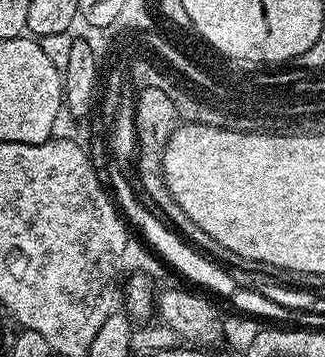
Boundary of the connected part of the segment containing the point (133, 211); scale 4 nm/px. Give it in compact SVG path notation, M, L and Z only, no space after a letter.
M120 181L120 185L116 185L115 191L110 194L128 225L147 242L150 249L150 244L152 244L153 251L178 274L188 279L190 281L188 282L189 284L202 288L209 294L214 293L224 299L230 299L231 303L238 310L248 315L272 319L274 321L271 322L274 323L289 322L291 309L282 307L281 304L273 303L270 299L263 298L258 292L250 291L249 288L240 287L234 277L229 272L226 272L224 268L218 267L208 257L202 256L196 249L186 243L182 243L182 239L178 239L177 234L172 237L174 231L170 231L167 224L161 221L147 204L136 205L136 201L132 201L134 193L128 193L128 189L124 189L124 181Z

